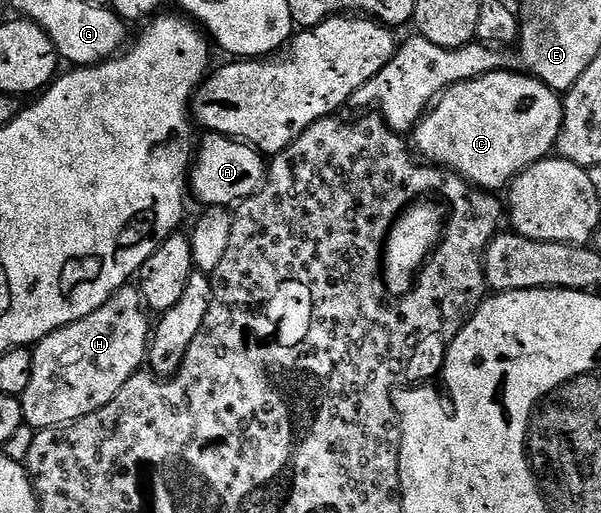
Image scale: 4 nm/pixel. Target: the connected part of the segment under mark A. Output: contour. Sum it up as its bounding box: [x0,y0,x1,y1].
[189,132,267,208]

